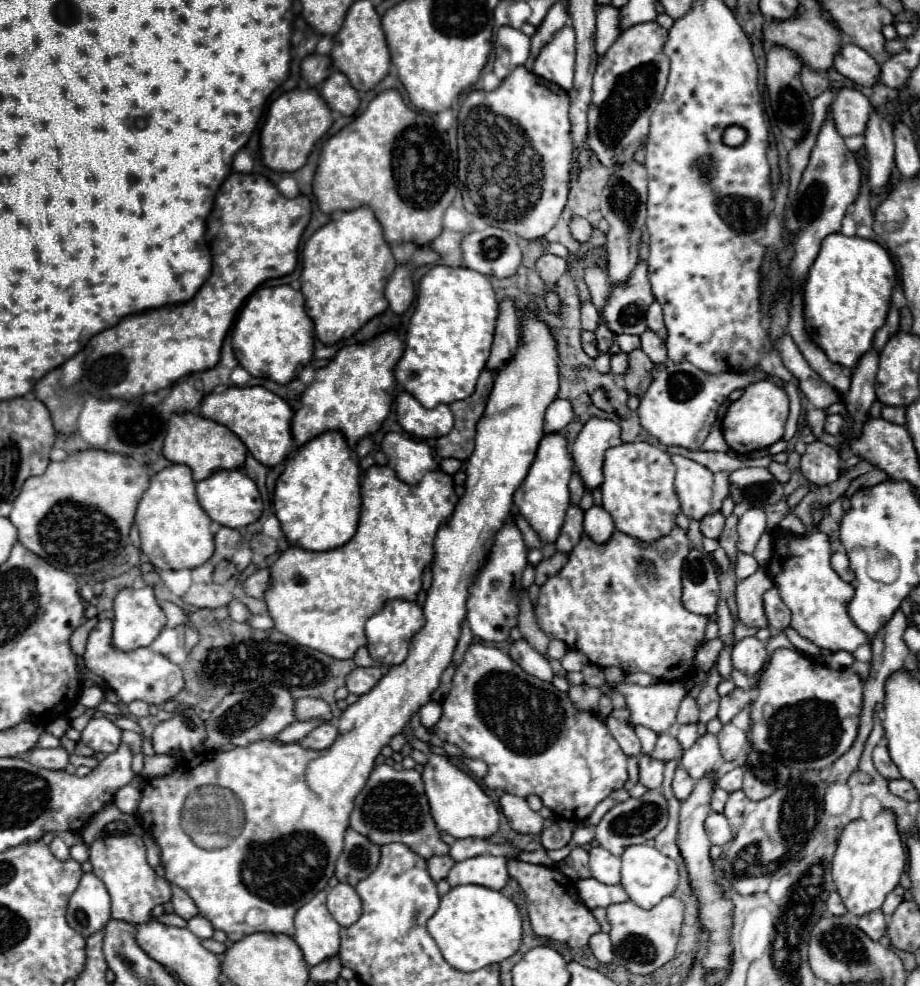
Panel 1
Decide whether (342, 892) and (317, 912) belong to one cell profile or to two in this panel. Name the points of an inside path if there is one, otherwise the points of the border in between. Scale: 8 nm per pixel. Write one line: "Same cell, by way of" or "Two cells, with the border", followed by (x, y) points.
Two cells, with the border (327, 890), (327, 909), (342, 928)

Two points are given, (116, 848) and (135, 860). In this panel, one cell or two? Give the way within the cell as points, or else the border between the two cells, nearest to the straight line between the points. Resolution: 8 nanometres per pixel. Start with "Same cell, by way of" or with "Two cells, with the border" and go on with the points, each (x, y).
Same cell, by way of (125, 857)

